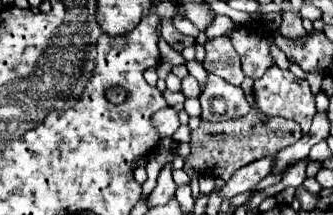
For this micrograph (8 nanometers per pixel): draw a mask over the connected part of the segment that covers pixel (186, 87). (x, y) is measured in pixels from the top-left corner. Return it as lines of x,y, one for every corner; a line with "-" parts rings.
187,75
187,77
183,79
183,89
181,89
181,91
185,93
185,97
199,97
199,93
201,93
197,79
191,77
191,75

